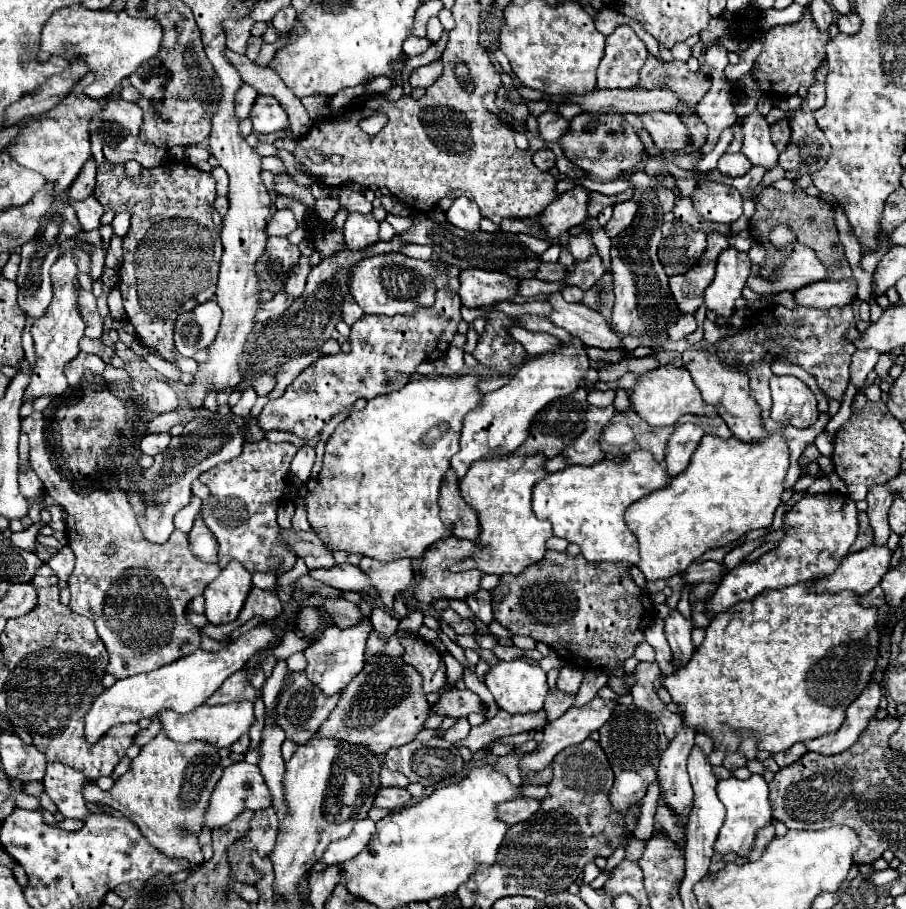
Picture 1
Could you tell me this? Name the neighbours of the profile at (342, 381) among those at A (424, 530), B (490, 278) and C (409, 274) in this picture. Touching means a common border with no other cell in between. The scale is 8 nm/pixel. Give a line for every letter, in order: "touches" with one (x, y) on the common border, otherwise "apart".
A: touches (388, 392)
B: touches (459, 288)
C: touches (419, 306)

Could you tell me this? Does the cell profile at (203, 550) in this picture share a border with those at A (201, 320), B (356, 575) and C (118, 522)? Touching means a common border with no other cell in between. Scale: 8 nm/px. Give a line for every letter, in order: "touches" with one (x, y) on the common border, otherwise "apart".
A: apart
B: apart
C: touches (194, 554)

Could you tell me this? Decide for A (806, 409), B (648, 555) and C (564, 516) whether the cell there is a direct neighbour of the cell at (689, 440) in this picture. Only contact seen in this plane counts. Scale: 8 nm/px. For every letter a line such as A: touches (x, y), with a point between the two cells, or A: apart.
A: apart
B: touches (690, 458)
C: touches (666, 470)

